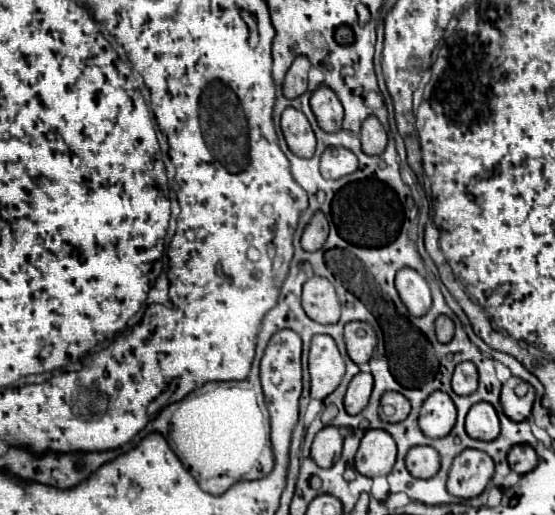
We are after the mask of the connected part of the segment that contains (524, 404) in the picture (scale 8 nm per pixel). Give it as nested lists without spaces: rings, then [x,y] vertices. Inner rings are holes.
[[[511,377],[503,389],[501,389],[501,407],[505,411],[505,415],[513,421],[525,421],[531,415],[531,407],[533,407],[533,399],[535,399],[535,391],[531,389],[525,397],[517,397],[513,393],[513,389],[521,383],[519,377]]]

